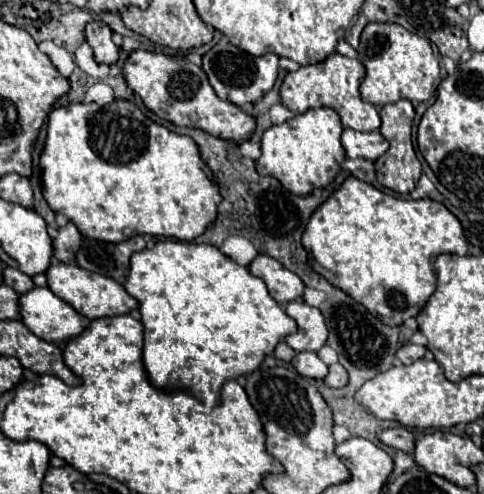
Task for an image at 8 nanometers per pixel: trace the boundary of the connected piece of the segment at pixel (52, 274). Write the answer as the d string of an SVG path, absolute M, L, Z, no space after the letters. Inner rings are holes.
M53 262L47 268L47 282L49 290L65 300L69 306L73 306L81 316L95 320L95 318L105 318L105 316L121 316L121 314L131 314L133 310L139 308L139 302L127 294L127 290L115 282L113 278L107 278L103 274L95 274L89 270L79 268L77 264L63 264L63 262Z

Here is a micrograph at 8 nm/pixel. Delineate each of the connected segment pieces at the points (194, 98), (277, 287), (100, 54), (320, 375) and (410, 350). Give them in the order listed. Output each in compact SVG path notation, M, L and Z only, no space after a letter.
M135 50L125 62L127 86L143 100L143 104L155 112L159 118L173 122L177 126L201 128L211 136L241 144L251 138L255 130L255 118L245 114L239 106L223 102L215 90L211 90L207 74L203 68L181 56L167 56L147 50Z
M259 254L251 264L249 264L249 272L257 278L261 278L267 288L269 294L279 302L279 304L289 304L291 300L297 300L303 296L303 282L301 278L287 270L283 264L279 264L275 258Z
M91 22L91 24L87 24L85 32L87 32L87 42L95 52L95 60L99 64L117 64L119 48L111 40L111 36L113 36L111 28L103 22Z
M299 352L293 362L295 370L305 376L305 378L313 378L313 380L323 380L329 374L327 364L315 354L315 352Z
M405 344L397 350L397 358L403 362L403 364L413 364L415 360L423 358L427 354L427 348L425 346L417 346L417 344Z

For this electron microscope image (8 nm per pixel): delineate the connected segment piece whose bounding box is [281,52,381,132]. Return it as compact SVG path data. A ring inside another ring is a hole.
M333 52L327 60L311 66L301 66L297 72L289 72L281 84L281 102L295 114L303 114L311 108L333 108L339 116L343 126L371 132L379 130L381 118L373 104L361 100L359 96L359 84L365 76L365 66L357 58L341 56L339 52Z

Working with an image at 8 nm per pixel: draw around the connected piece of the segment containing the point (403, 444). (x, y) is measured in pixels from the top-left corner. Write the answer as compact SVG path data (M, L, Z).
M395 426L395 428L387 428L379 434L379 440L391 448L403 450L411 454L411 446L415 446L415 434L411 430L407 430L405 426Z

